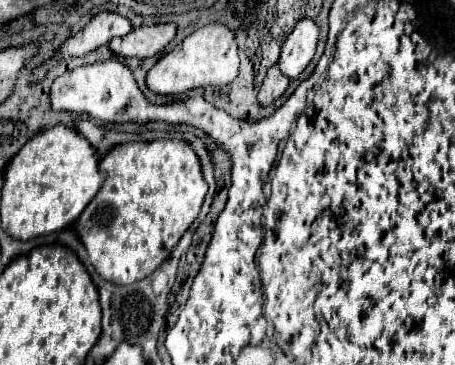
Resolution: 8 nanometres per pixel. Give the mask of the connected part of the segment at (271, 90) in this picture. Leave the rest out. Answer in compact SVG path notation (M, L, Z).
M273 65L267 71L267 77L259 89L259 103L261 105L271 105L275 99L279 99L289 85L289 79L279 71L277 65Z

